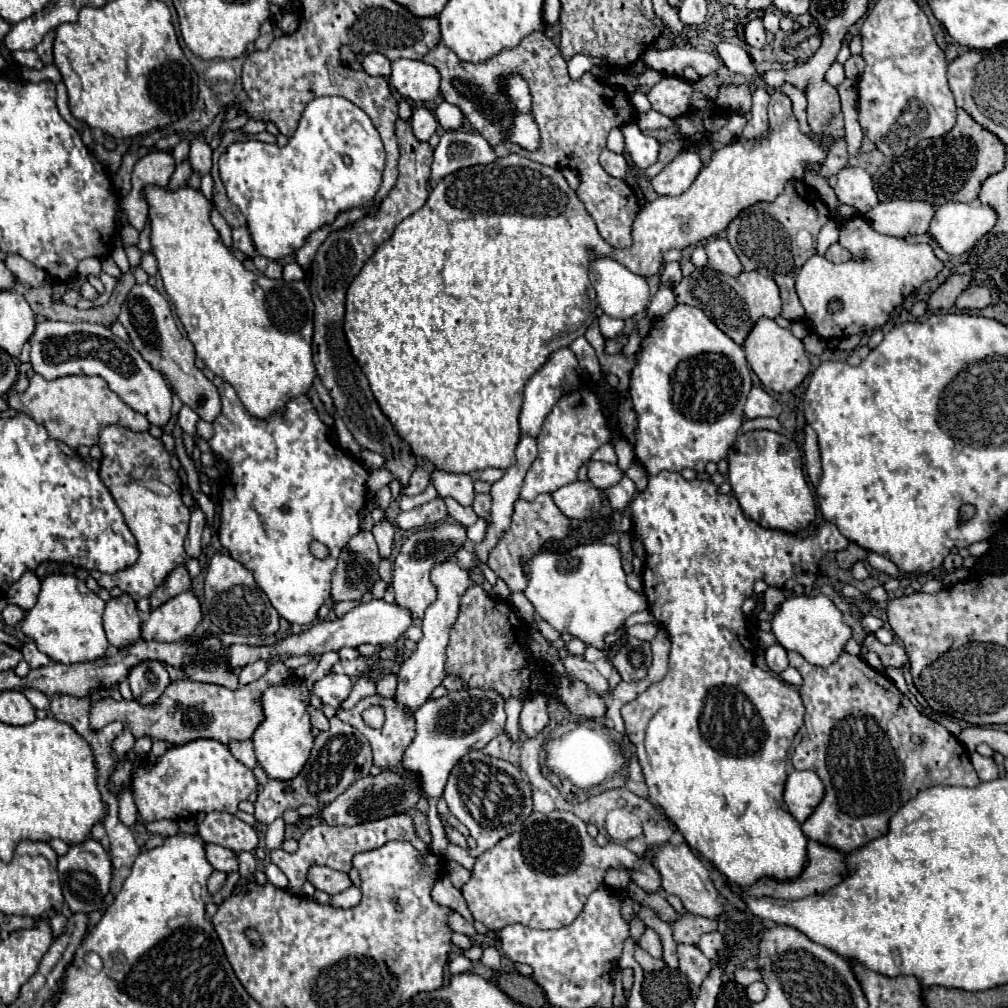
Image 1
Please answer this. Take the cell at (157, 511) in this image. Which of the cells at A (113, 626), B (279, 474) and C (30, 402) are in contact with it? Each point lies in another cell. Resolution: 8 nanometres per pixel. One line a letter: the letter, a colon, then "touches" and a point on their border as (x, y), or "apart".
A: touches (130, 596)
B: apart
C: touches (119, 425)

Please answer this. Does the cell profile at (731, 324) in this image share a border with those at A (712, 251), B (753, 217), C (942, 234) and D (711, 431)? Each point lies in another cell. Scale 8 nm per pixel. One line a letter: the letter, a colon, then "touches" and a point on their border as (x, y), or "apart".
A: touches (724, 273)
B: touches (774, 283)
C: apart
D: touches (712, 321)

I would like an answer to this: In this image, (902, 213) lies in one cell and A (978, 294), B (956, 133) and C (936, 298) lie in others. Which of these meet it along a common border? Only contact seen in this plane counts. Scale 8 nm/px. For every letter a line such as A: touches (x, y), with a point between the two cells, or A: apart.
A: apart
B: touches (910, 199)
C: apart

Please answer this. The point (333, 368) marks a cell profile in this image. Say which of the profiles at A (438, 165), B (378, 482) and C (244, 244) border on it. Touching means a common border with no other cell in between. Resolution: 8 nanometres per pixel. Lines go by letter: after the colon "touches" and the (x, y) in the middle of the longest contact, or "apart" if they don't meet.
A: touches (430, 168)
B: touches (390, 472)
C: apart

